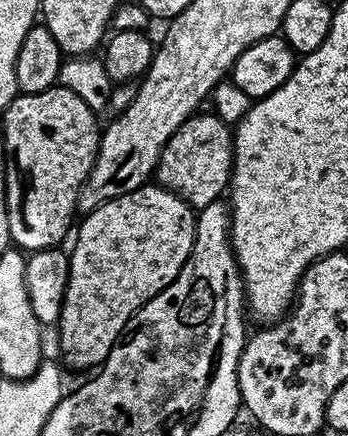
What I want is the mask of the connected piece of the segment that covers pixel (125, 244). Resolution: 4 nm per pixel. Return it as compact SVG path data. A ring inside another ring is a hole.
M145 184L83 215L84 223L76 234L76 243L68 254L68 283L58 323L63 361L76 370L99 367L119 339L124 325L138 308L145 306L158 292L165 290L178 276L190 256L196 231L193 207L183 202L179 194L159 184Z

